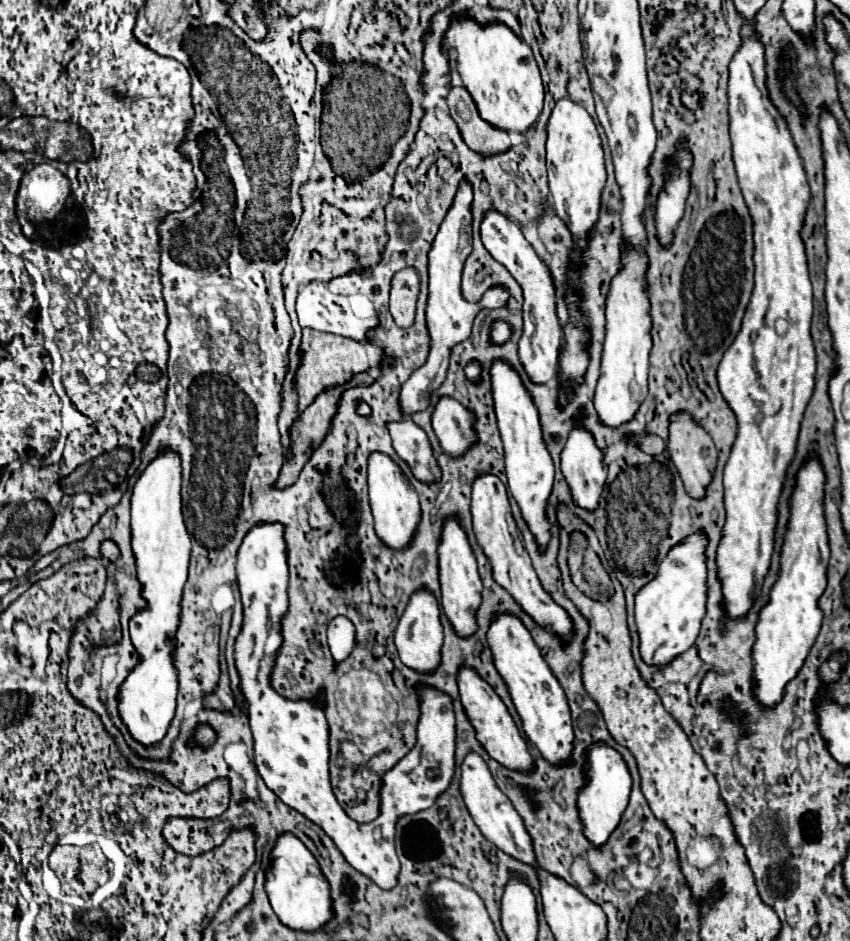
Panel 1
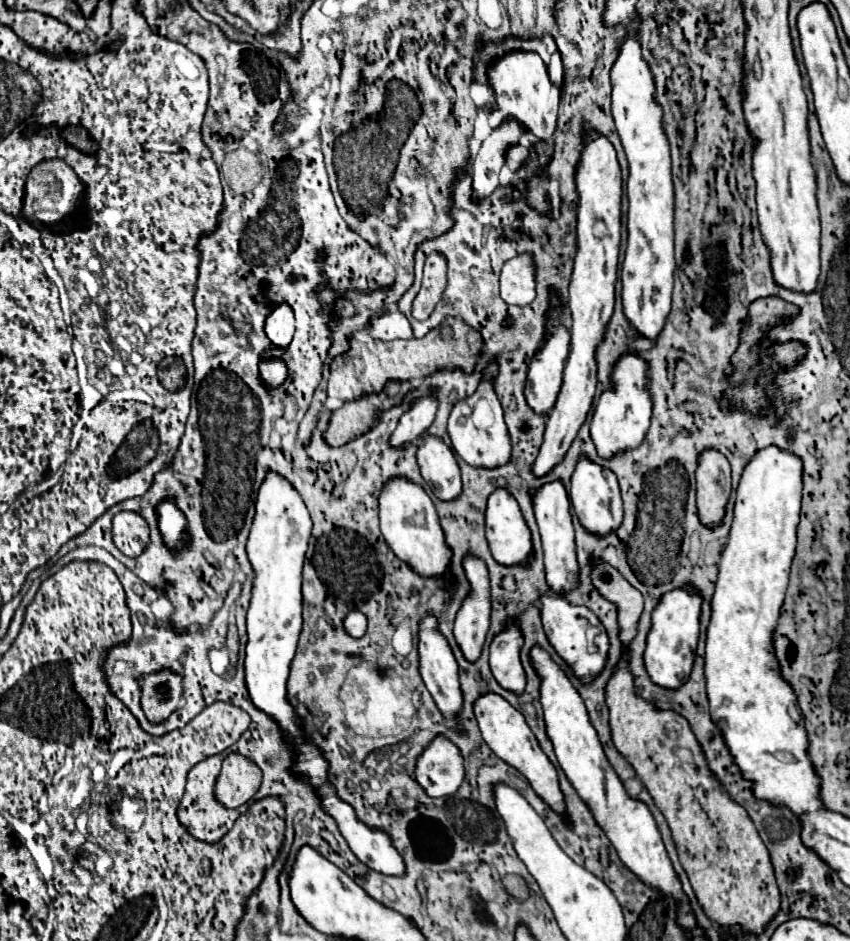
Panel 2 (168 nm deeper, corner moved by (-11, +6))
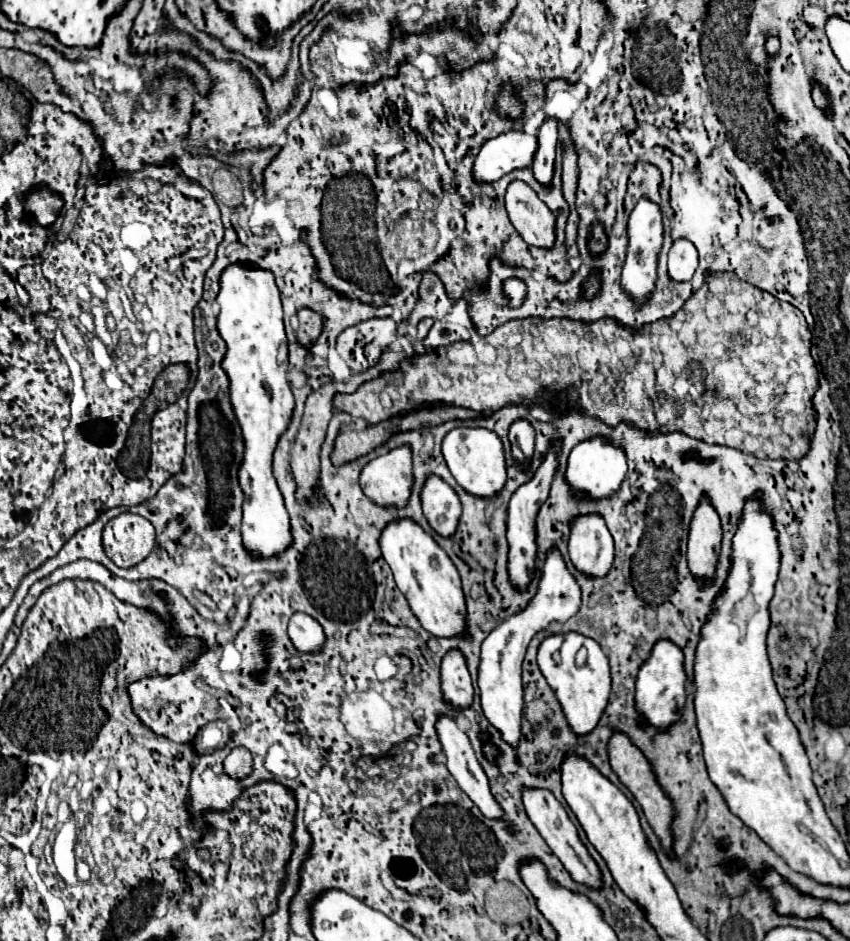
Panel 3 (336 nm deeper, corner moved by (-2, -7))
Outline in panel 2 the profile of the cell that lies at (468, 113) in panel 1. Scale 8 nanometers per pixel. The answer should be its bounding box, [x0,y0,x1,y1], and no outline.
[505,144,529,170]

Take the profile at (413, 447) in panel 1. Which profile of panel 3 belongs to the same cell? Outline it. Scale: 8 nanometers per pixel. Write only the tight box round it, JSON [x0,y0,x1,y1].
[422,475,462,537]

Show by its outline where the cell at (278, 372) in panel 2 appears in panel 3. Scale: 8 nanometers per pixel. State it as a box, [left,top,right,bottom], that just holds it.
[216,263,294,557]

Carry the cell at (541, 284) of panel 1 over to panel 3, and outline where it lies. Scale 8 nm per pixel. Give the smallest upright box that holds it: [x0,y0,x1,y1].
[508,419,534,471]

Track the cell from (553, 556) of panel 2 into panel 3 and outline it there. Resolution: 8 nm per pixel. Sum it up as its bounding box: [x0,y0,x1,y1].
[478,549,580,747]

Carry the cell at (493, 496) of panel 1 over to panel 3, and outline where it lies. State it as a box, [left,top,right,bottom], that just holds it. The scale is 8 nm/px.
[538,633,610,737]

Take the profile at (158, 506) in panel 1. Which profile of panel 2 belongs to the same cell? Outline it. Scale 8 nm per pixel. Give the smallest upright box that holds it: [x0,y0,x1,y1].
[155,498,191,552]

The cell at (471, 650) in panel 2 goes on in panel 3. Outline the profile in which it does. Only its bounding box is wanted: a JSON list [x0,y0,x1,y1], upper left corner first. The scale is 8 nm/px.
[442,651,474,709]

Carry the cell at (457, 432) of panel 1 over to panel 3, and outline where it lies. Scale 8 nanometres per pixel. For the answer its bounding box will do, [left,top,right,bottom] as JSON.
[442,429,506,499]

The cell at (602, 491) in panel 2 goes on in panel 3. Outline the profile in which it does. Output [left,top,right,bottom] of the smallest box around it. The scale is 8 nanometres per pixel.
[568,515,614,577]

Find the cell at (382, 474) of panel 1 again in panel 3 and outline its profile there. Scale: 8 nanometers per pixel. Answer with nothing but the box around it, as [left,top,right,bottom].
[380,519,466,637]

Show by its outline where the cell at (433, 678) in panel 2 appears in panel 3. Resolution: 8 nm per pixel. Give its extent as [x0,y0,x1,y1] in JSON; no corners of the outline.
[436,717,504,821]

